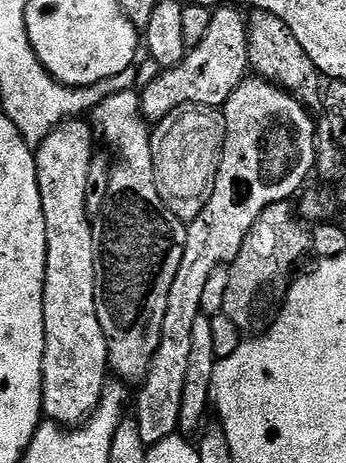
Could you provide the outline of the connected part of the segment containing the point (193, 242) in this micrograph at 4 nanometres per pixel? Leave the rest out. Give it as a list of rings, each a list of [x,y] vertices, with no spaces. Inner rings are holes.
[[[256,75],[246,76],[224,103],[225,146],[221,149],[215,187],[207,199],[207,207],[203,207],[196,219],[188,222],[183,263],[179,263],[179,271],[175,271],[175,283],[171,283],[171,295],[167,295],[167,315],[163,315],[159,345],[151,359],[151,367],[145,380],[140,382],[138,388],[141,390],[137,393],[135,418],[139,435],[146,447],[178,432],[181,423],[183,383],[187,383],[187,363],[191,363],[191,327],[195,325],[195,319],[202,316],[203,287],[207,284],[211,271],[222,268],[226,263],[232,263],[239,255],[239,247],[243,247],[243,239],[247,239],[247,231],[255,227],[255,219],[259,219],[259,215],[263,215],[267,207],[296,198],[302,192],[309,173],[311,177],[314,172],[319,136],[317,137],[317,129],[313,126],[309,113],[310,110],[296,97],[292,97],[286,89],[263,81]]]

